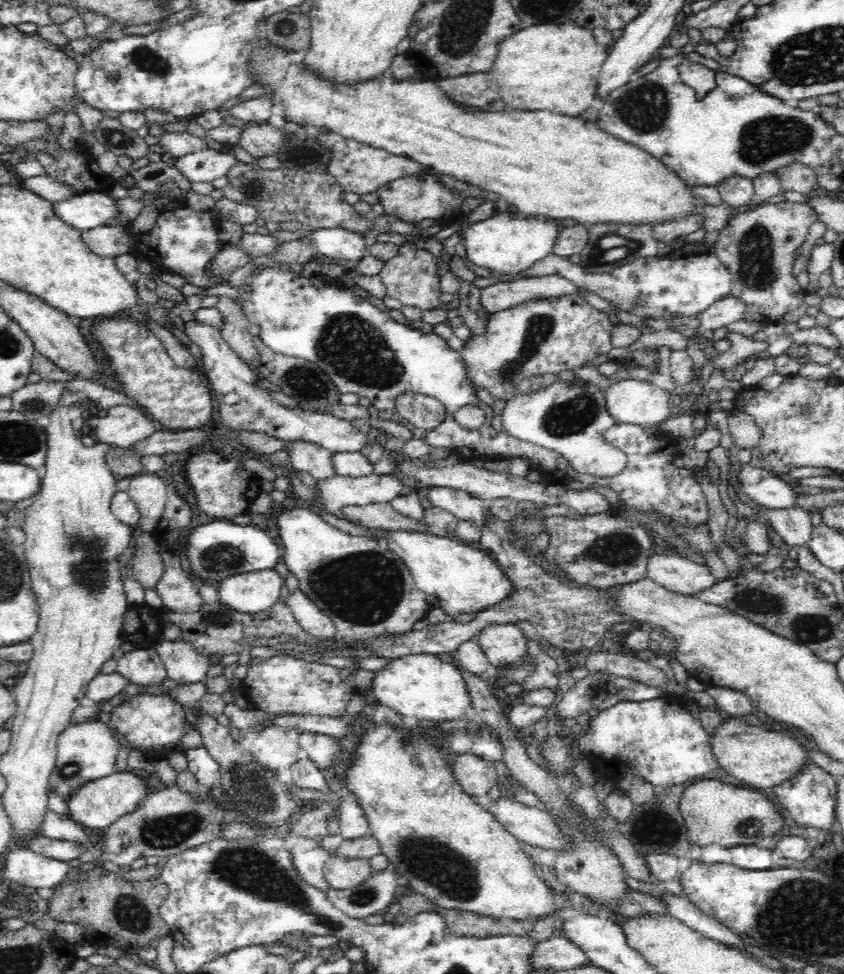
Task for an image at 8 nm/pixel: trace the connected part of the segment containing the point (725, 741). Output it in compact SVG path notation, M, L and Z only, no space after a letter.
M732 716L719 725L712 736L712 749L719 762L719 767L740 782L748 782L754 788L774 788L782 782L798 776L810 764L808 752L804 752L802 744L784 732L774 732L765 727L751 726L739 717Z

